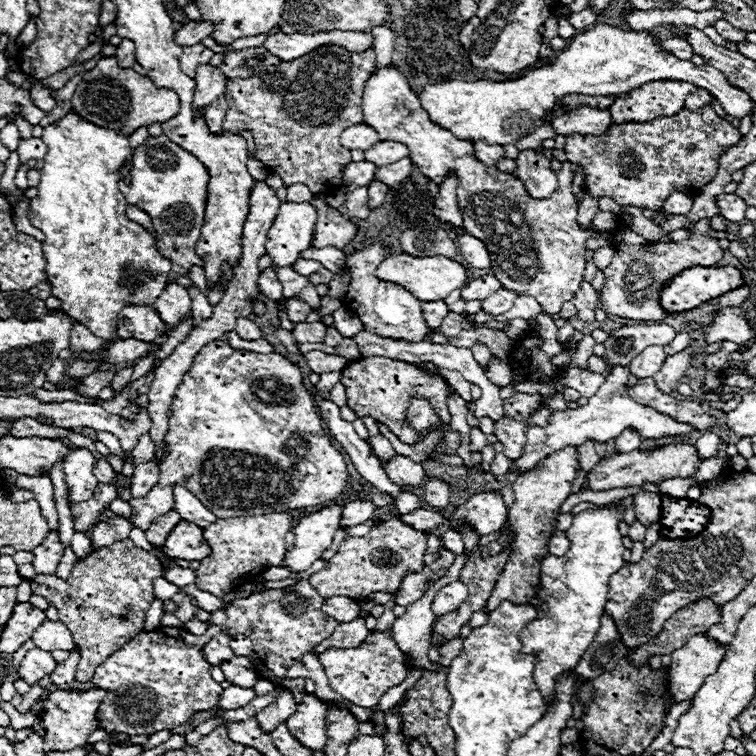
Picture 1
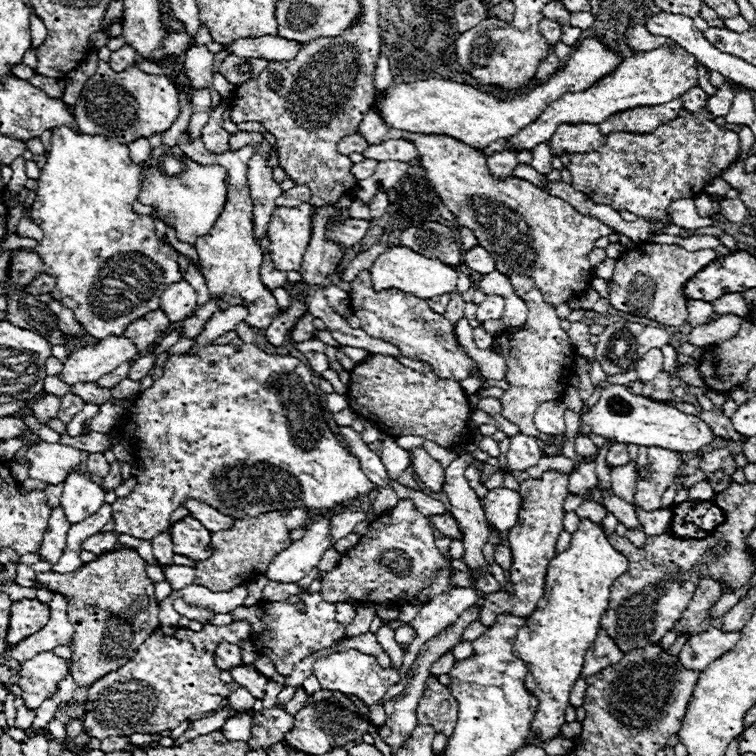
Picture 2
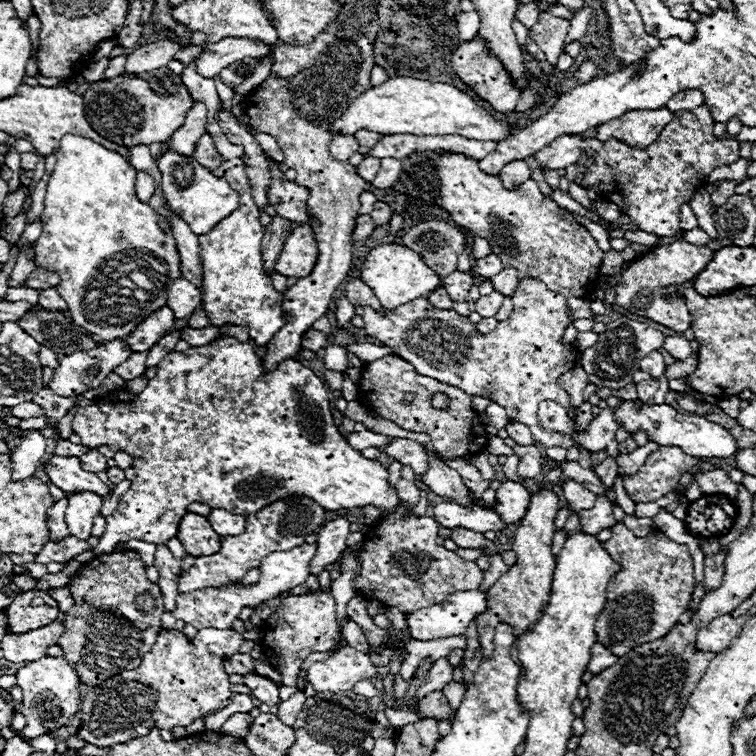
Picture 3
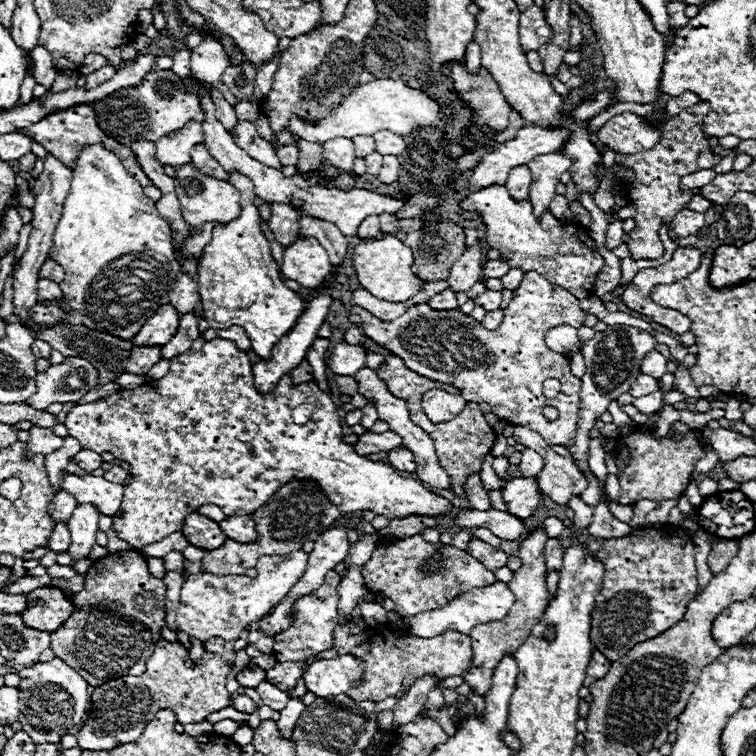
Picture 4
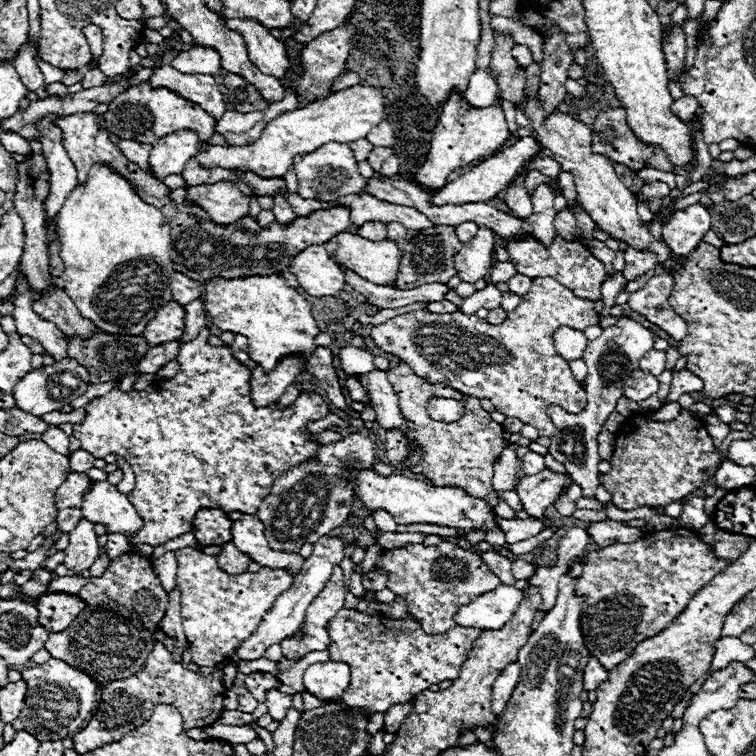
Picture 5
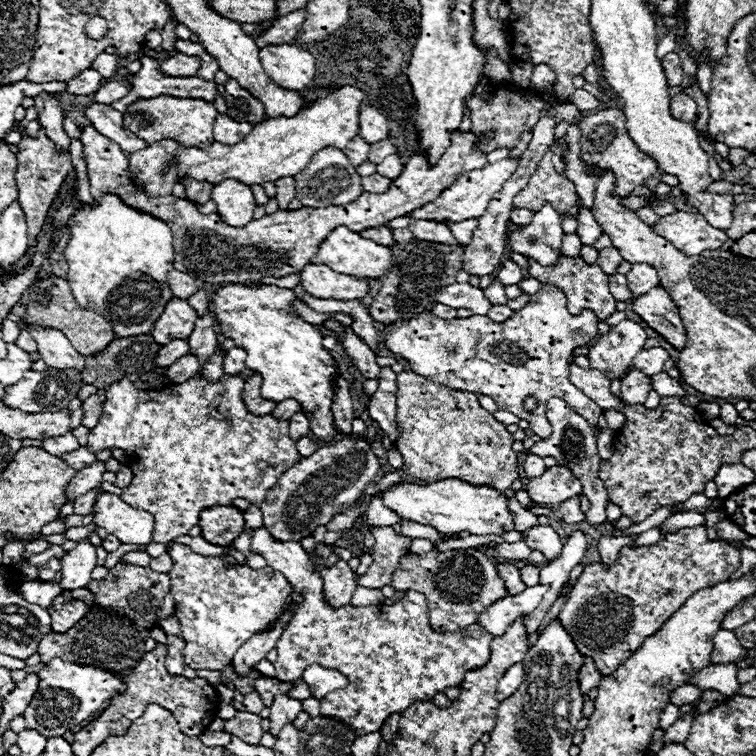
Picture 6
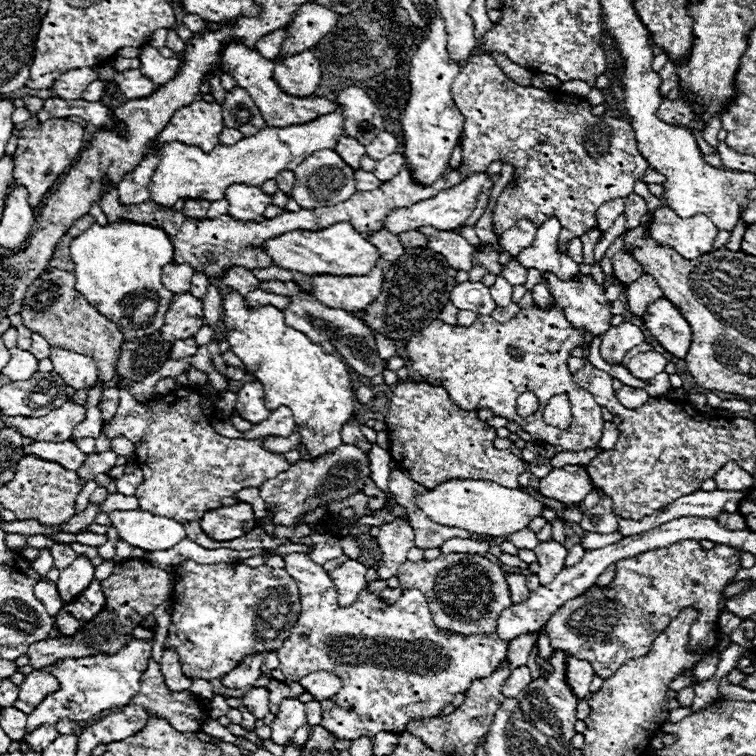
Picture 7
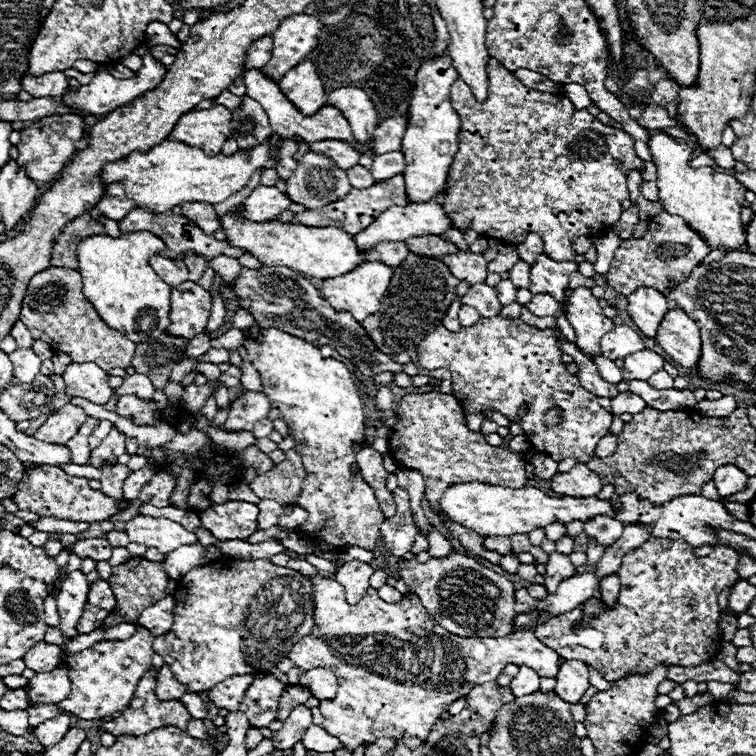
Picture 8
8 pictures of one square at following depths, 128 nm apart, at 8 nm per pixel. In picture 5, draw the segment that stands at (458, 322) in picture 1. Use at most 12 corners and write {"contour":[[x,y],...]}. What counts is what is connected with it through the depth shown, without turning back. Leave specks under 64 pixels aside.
{"contour":[[480,226],[456,256],[456,272],[476,282],[494,266],[496,232]]}

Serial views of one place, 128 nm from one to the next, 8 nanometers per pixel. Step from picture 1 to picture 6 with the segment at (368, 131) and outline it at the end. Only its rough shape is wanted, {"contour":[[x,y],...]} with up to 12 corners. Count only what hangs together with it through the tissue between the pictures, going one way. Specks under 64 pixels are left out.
{"contour":[[322,148],[294,176],[308,208],[348,204],[360,176],[338,148]]}

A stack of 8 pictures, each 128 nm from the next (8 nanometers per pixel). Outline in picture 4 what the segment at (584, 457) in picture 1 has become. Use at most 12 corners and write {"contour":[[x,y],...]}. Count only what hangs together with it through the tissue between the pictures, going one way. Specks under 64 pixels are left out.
{"contour":[[580,498],[568,504],[574,516],[574,534],[592,522],[592,508]]}

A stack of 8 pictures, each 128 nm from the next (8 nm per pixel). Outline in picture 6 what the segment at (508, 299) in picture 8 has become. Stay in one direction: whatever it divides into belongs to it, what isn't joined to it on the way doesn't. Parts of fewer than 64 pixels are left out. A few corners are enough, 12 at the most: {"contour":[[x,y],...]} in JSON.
{"contour":[[494,280],[484,294],[496,304],[506,304],[504,284]]}

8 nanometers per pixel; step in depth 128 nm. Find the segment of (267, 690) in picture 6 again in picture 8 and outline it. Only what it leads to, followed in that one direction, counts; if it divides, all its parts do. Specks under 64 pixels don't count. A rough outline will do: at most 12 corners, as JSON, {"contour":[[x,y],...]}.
{"contour":[[288,686],[280,698],[278,720],[286,720],[292,708],[312,698],[308,688]]}

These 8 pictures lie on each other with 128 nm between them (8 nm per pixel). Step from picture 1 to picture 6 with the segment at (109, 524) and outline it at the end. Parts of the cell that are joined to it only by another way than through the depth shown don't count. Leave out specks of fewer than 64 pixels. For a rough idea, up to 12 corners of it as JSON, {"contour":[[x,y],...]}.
{"contour":[[100,488],[74,500],[76,514],[88,514],[96,504]]}

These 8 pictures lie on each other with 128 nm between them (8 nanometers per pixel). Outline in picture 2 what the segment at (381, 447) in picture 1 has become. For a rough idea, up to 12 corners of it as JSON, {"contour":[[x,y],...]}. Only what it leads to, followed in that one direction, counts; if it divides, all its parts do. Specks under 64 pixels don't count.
{"contour":[[384,438],[382,456],[390,480],[410,466],[408,454]]}

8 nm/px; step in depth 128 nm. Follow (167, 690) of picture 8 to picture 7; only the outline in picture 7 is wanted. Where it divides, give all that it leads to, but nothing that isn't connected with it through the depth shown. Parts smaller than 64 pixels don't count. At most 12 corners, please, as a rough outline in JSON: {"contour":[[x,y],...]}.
{"contour":[[174,650],[162,654],[164,682],[172,692],[190,690],[192,680],[182,674]]}

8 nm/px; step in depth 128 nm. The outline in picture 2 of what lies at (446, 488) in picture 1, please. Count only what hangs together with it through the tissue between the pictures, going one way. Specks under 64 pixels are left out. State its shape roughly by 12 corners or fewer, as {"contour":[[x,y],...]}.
{"contour":[[424,448],[408,454],[418,480],[440,492],[444,468]]}

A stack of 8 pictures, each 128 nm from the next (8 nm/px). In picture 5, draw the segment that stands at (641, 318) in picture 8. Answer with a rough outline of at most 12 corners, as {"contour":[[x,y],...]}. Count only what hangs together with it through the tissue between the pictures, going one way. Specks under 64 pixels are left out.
{"contour":[[624,250],[626,268],[628,282],[656,266],[652,252]]}

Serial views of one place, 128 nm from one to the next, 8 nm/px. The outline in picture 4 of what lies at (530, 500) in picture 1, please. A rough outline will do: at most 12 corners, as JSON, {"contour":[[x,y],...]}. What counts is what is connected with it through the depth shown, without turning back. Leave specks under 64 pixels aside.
{"contour":[[542,526],[520,544],[508,582],[516,602],[472,628],[464,682],[484,696],[496,664],[514,654],[546,610]]}

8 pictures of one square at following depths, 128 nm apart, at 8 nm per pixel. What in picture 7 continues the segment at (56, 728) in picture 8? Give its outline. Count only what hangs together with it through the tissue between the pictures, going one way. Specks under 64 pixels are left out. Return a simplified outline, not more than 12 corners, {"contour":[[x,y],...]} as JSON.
{"contour":[[52,724],[38,726],[24,742],[42,752],[60,732]]}

